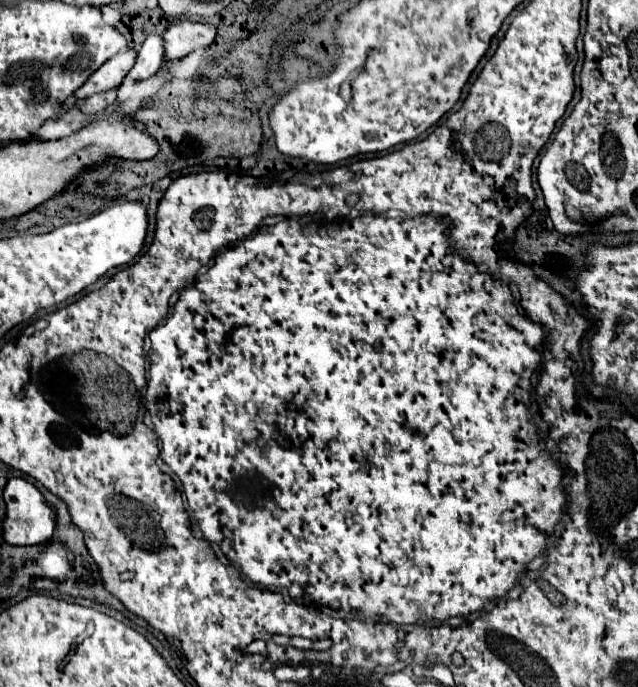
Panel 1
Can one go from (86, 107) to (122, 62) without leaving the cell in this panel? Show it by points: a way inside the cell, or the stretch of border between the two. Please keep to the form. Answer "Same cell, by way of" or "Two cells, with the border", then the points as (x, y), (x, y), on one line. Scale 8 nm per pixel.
Two cells, with the border (78, 100), (85, 100), (88, 99), (91, 95), (97, 93), (104, 93), (105, 91), (110, 91), (111, 89), (117, 88)

